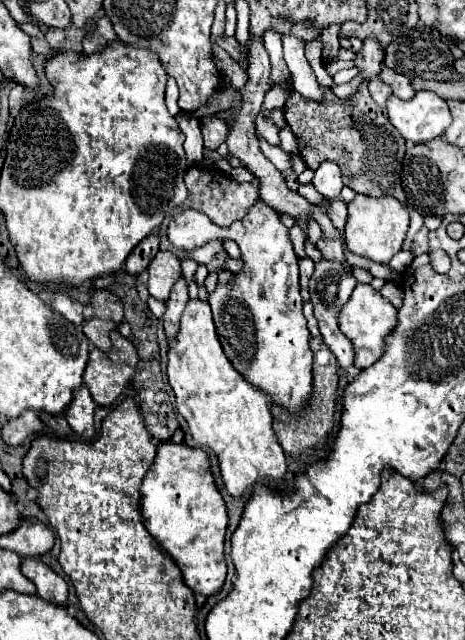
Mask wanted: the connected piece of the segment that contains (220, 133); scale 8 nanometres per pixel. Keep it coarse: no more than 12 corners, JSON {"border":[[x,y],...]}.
{"border":[[204,118],[204,146],[214,150],[226,140],[226,122]]}

